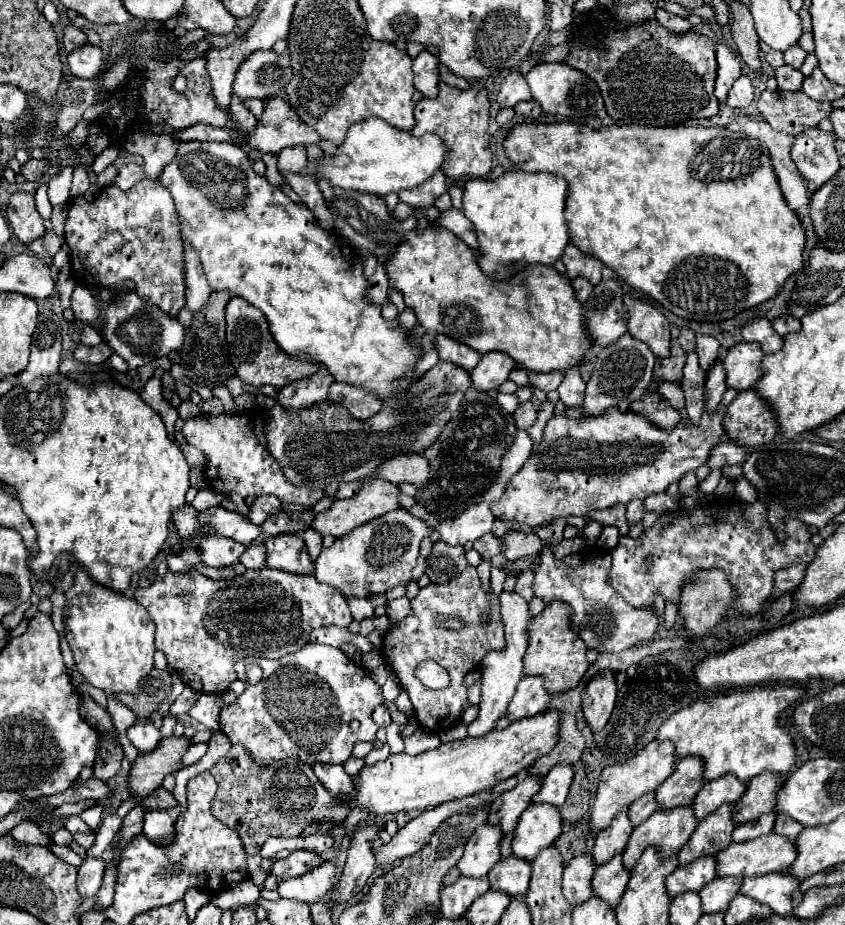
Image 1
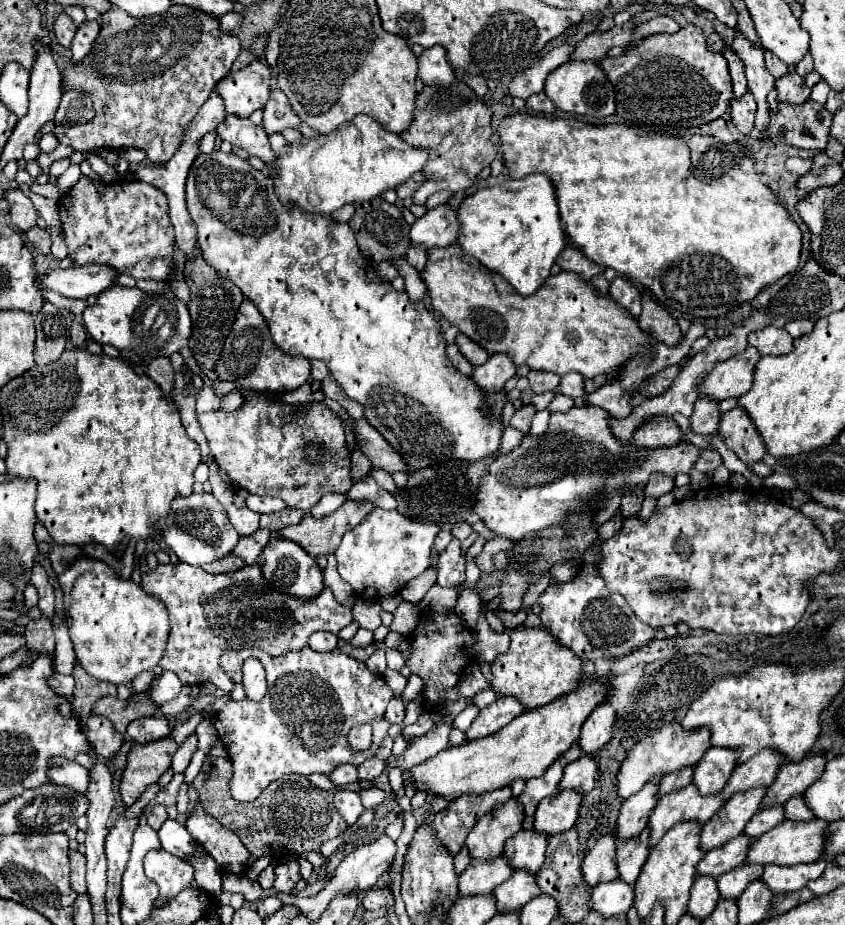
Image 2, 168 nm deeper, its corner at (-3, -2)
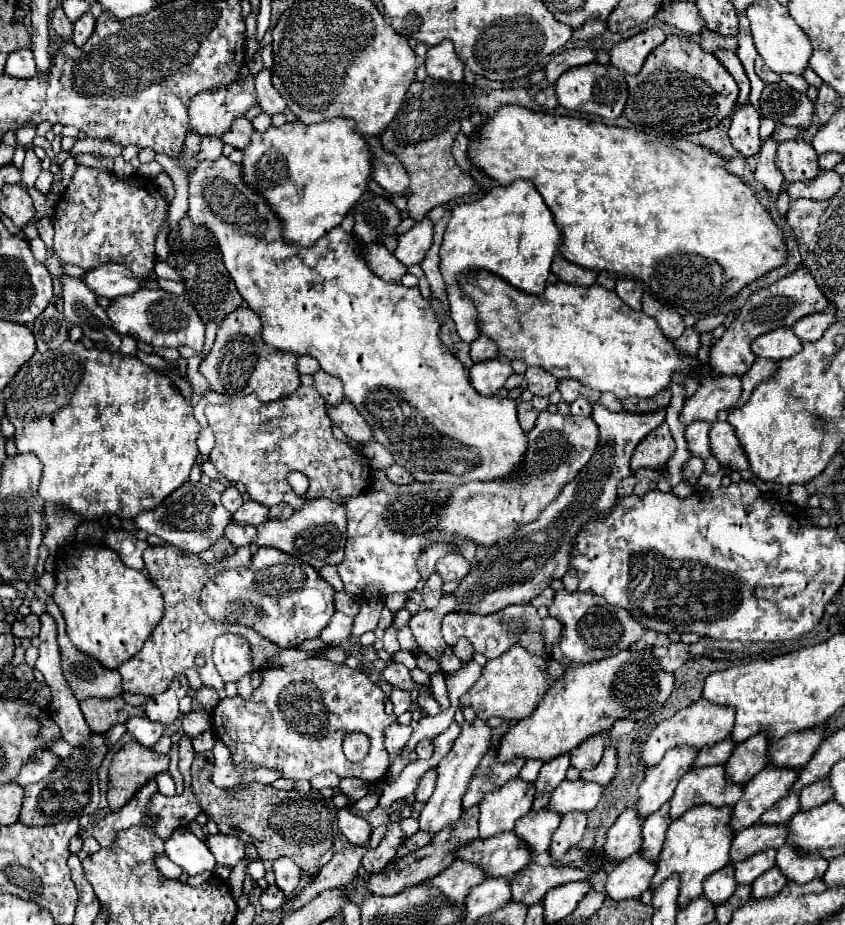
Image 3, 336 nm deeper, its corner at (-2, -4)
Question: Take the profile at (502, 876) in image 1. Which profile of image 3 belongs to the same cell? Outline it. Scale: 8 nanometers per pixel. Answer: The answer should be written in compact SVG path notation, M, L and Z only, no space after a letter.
M529 811L527 817L521 817L515 825L515 835L525 843L531 853L531 861L537 861L539 853L549 849L551 833L557 829L561 817L557 813L533 813Z

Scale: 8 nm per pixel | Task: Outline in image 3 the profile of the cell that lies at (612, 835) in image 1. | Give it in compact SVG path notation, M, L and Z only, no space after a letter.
M671 749L655 769L645 771L645 779L639 785L639 801L635 805L641 819L649 817L671 799L675 785L689 771L693 759L695 753L691 753L691 749Z

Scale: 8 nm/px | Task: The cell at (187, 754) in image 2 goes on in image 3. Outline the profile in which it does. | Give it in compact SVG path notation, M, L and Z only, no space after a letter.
M201 709L201 711L191 711L191 713L183 715L181 723L183 723L185 735L189 735L191 739L195 739L195 737L201 735L203 731L211 729L211 713L205 711L205 709Z

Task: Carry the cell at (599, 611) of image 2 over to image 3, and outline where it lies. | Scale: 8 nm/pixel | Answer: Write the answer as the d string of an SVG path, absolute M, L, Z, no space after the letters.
M555 591L553 603L547 607L549 615L559 619L563 625L559 647L563 655L573 663L593 663L611 657L611 653L623 651L637 643L645 635L645 627L627 609L609 605L603 597L593 591Z

